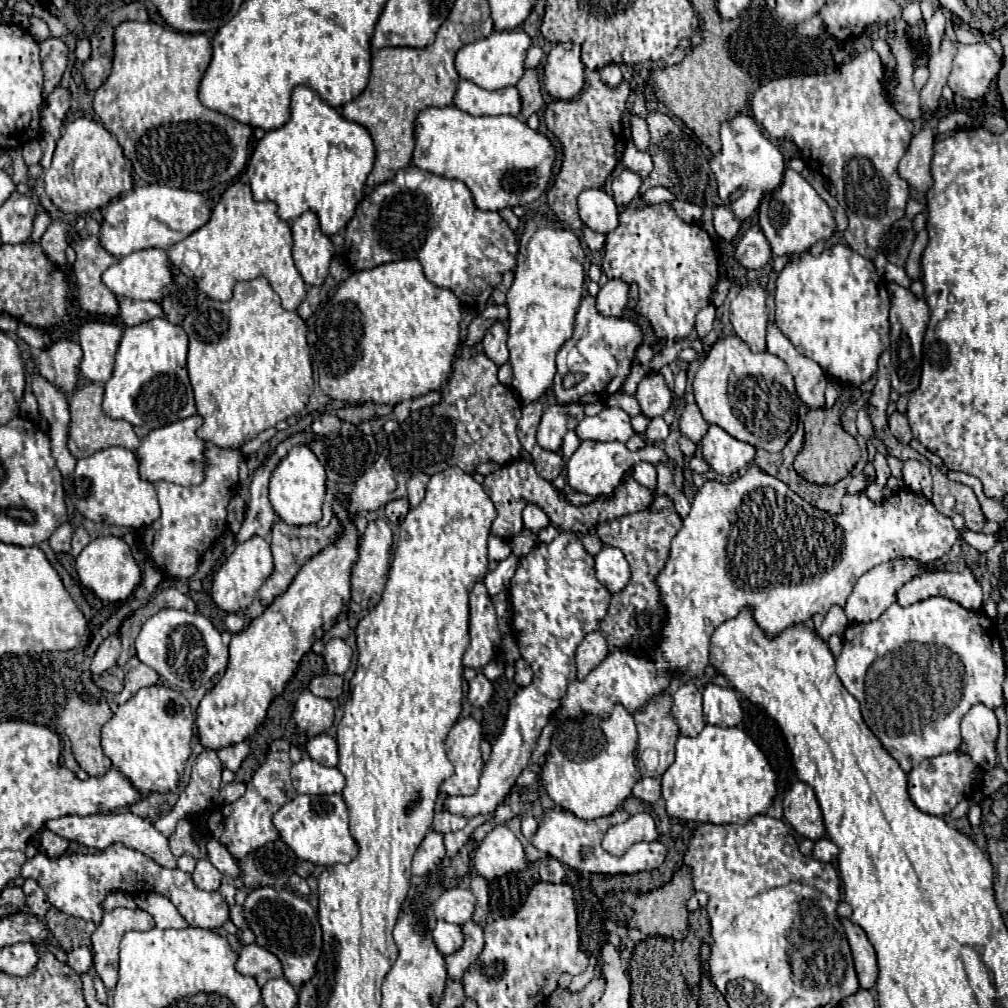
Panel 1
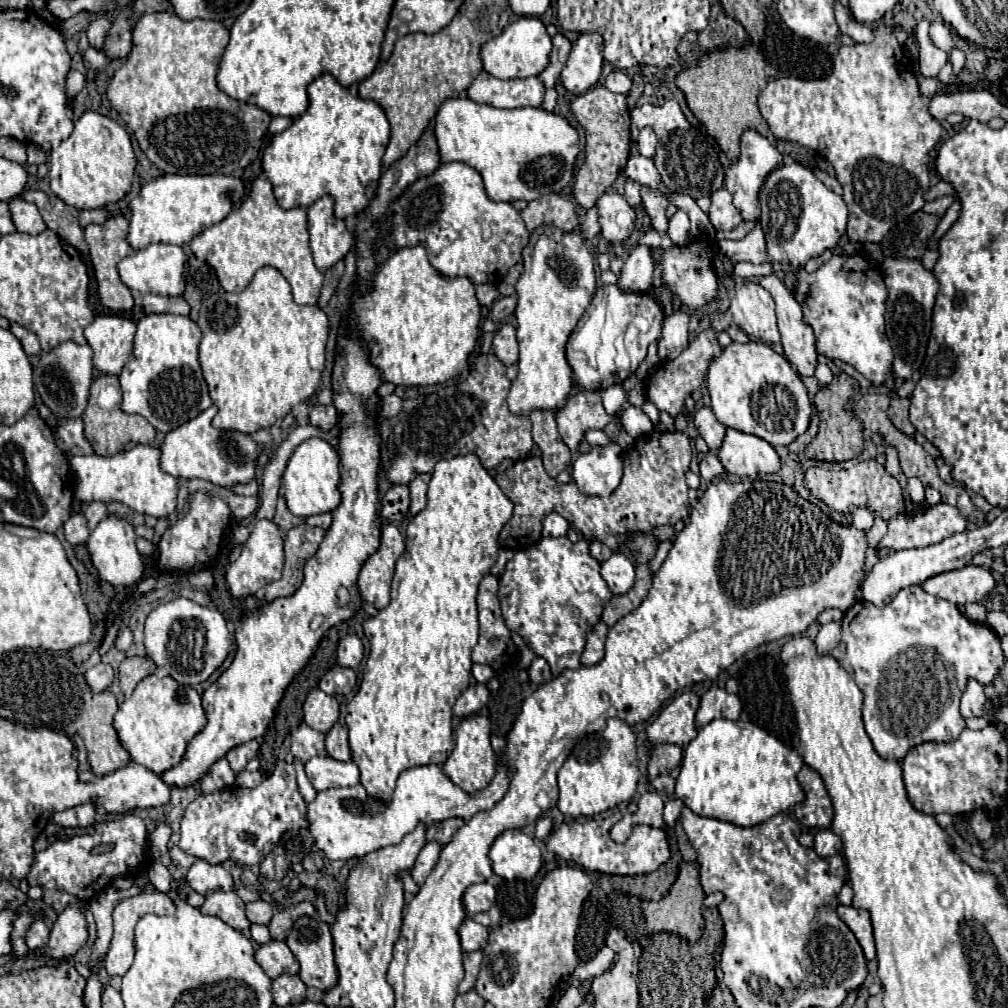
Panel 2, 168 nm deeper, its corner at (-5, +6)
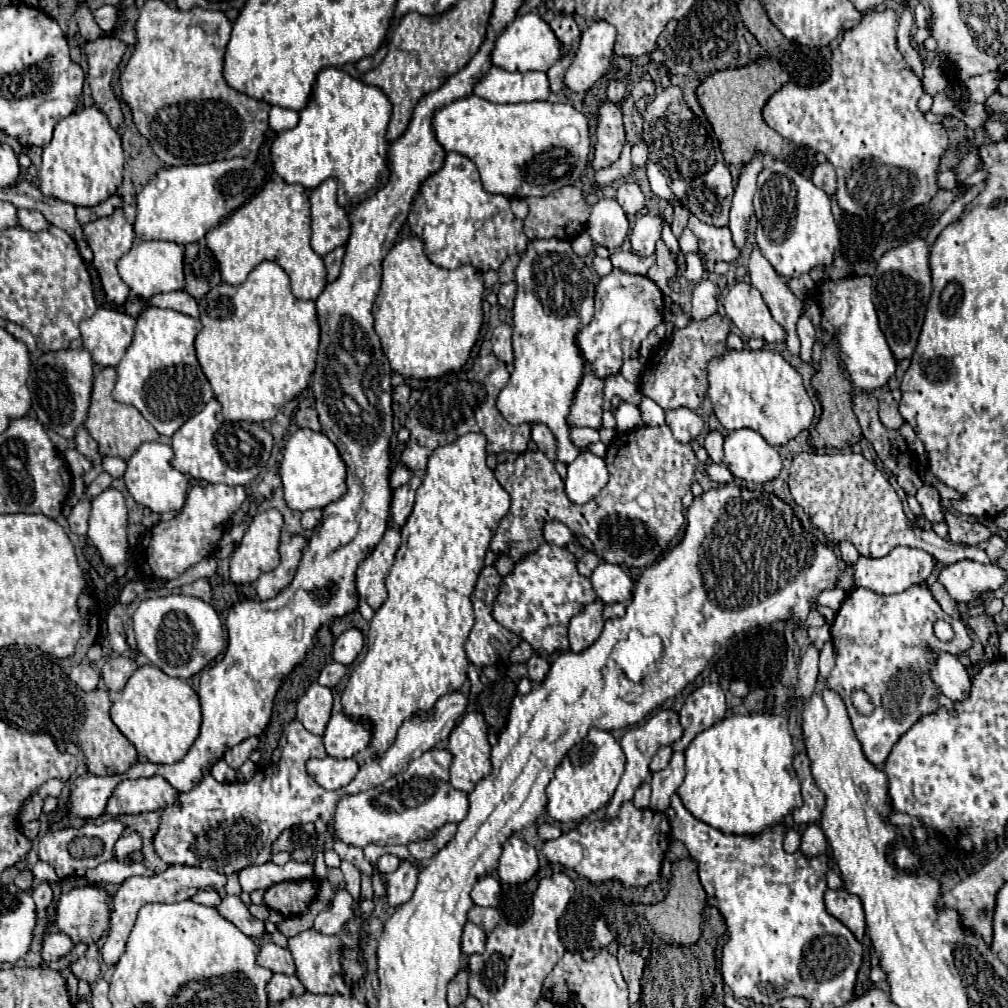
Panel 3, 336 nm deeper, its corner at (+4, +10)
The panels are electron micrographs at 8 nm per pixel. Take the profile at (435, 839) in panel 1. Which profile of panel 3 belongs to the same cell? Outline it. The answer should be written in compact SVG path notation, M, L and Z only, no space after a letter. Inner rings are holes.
M402 859L400 867L386 875L386 879L388 879L388 887L386 889L388 889L390 905L394 905L394 907L402 905L402 903L406 903L412 897L418 873L420 873L420 869L416 867L416 863Z

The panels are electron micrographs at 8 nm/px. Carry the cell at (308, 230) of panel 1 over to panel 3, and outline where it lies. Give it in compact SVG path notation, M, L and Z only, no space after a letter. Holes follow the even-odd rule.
M326 179L310 191L310 221L312 221L312 251L320 257L344 245L350 237L348 213L336 203L336 181Z

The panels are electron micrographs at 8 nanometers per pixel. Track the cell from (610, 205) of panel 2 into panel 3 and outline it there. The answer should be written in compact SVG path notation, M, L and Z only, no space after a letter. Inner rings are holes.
M604 197L592 207L586 229L594 243L604 245L606 249L614 251L628 237L630 225L628 225L628 217L626 217L624 209L618 205L618 201Z

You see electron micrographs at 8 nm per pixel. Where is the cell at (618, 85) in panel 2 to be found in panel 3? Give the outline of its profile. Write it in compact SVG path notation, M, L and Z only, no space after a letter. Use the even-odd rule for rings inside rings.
M612 79L612 81L608 83L608 93L606 93L606 95L608 95L610 101L620 103L620 101L626 97L626 85L624 85L622 81L614 81L614 79Z

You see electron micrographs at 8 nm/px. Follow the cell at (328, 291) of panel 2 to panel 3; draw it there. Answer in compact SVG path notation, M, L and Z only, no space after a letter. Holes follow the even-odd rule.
M336 247L328 255L324 255L324 265L326 265L326 281L334 281L340 275L340 265L344 257L344 247Z

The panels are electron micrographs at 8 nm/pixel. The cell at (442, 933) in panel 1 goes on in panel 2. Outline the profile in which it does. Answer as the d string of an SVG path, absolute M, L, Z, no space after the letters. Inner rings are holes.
M465 919L461 929L459 929L459 935L461 935L461 945L463 949L469 953L469 951L477 951L477 949L483 949L487 945L487 937L489 937L489 929L475 923L473 919Z

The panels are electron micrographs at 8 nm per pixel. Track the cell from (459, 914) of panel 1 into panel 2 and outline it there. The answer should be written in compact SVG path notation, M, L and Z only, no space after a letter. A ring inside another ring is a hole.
M489 883L471 885L463 895L463 905L469 915L489 911L489 907L495 903L495 887Z

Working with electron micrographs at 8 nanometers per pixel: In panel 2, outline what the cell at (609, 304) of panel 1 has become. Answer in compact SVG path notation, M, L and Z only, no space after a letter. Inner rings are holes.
M637 245L625 261L623 273L619 275L619 285L625 291L647 291L653 281L653 253L647 245Z

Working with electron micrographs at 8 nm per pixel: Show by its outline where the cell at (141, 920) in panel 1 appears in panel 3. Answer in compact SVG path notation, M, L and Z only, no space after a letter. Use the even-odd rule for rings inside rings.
M172 865L166 871L154 875L154 877L130 877L126 879L118 891L112 897L112 913L110 913L110 933L100 949L100 955L104 959L104 963L116 965L118 959L124 953L124 945L126 939L134 927L136 921L136 913L142 905L146 903L176 903L176 901L184 901L190 899L194 893L202 891L202 889L214 889L218 893L224 893L224 883L226 877L216 873L214 869L202 869L202 867L190 867L190 865Z

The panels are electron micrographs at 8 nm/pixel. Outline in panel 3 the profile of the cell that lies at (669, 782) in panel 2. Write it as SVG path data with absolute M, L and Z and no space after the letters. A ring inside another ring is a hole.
M674 753L666 769L652 773L652 811L664 811L670 807L670 797L684 781L684 753Z

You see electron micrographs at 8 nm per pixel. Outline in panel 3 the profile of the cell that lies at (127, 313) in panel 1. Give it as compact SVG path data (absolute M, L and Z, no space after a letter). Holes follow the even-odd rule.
M172 291L172 293L158 293L150 299L152 307L160 307L160 309L174 309L180 311L184 315L190 317L198 317L198 305L196 301L186 293L186 291Z

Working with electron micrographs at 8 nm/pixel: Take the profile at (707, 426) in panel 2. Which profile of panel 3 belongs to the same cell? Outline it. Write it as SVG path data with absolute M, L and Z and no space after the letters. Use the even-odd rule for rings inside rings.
M710 429L706 433L706 437L704 437L704 447L706 447L708 455L710 455L710 461L714 461L714 463L722 461L722 441L724 441L724 437L716 429Z

